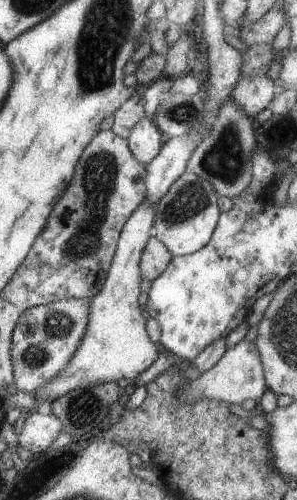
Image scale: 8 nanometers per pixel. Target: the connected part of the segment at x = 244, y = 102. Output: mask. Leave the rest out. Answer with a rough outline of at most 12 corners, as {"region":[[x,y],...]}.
{"region":[[242,75],[231,97],[254,118],[272,103],[271,78]]}

